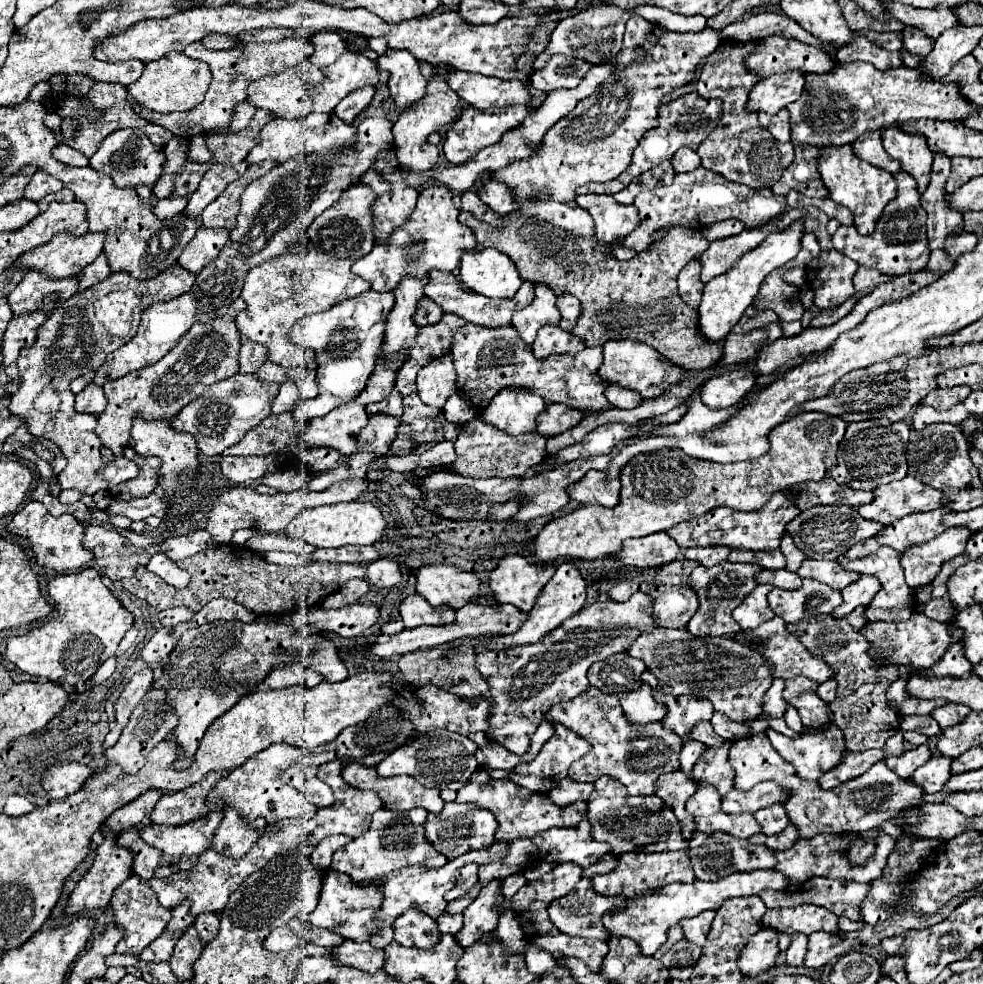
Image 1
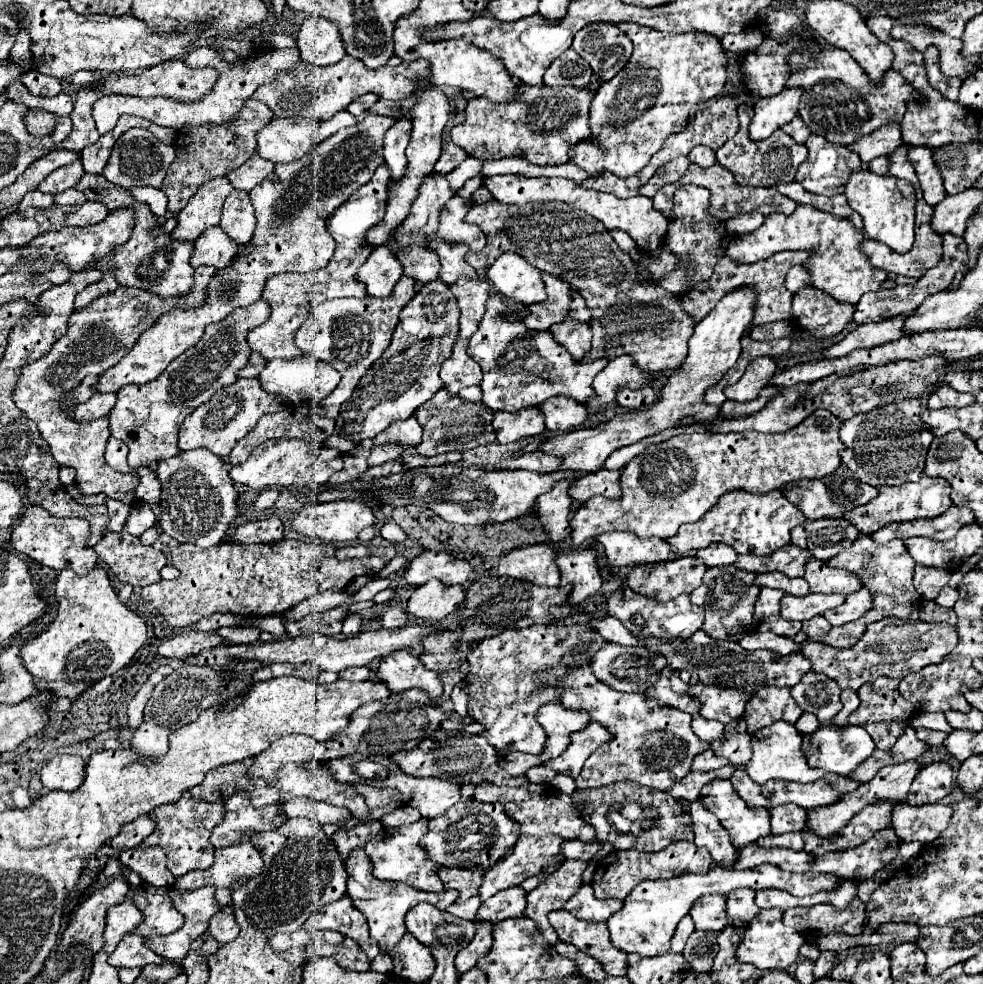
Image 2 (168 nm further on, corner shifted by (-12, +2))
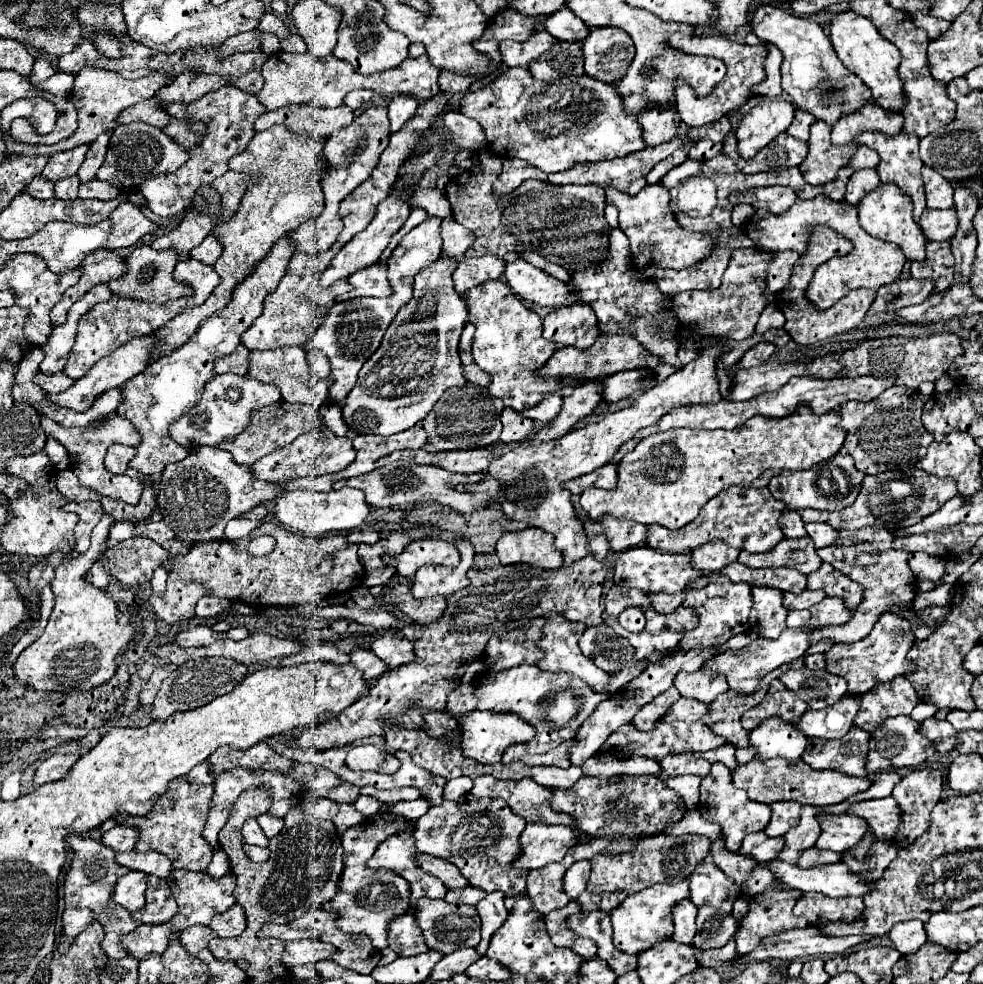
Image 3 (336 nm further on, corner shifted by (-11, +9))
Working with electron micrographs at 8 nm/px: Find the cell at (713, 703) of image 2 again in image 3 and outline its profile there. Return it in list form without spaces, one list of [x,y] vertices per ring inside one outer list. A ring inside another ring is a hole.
[[[809,627],[785,629],[779,635],[779,639],[775,639],[775,641],[773,639],[761,639],[759,637],[753,643],[749,643],[747,647],[743,647],[743,649],[729,649],[729,651],[721,653],[719,657],[713,657],[711,661],[705,663],[705,667],[711,669],[711,671],[725,673],[727,683],[729,683],[729,689],[735,689],[735,691],[741,691],[741,693],[753,693],[753,691],[759,689],[761,679],[769,671],[773,671],[773,669],[777,669],[777,667],[781,667],[785,663],[791,663],[791,661],[803,657],[805,651],[809,649],[809,645],[811,645],[809,643]]]

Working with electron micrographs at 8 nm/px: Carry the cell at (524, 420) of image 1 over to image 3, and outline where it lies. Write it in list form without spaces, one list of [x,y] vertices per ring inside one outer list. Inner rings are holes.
[[[509,407],[503,409],[501,413],[501,423],[503,423],[503,431],[499,441],[501,443],[515,443],[515,441],[523,441],[533,433],[533,421],[521,417],[517,411],[511,411]]]

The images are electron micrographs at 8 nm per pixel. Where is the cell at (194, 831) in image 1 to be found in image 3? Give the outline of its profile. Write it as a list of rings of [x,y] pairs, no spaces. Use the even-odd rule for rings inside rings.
[[[185,777],[175,779],[169,783],[169,789],[159,797],[157,811],[149,811],[147,815],[133,817],[133,815],[119,815],[115,821],[119,825],[129,825],[139,829],[139,841],[135,851],[159,851],[167,855],[173,863],[173,869],[187,869],[187,871],[205,871],[213,857],[211,845],[201,837],[207,811],[211,807],[213,787],[211,785],[191,785]]]

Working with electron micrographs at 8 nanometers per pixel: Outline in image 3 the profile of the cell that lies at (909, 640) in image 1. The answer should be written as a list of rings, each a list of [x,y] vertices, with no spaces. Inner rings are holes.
[[[885,613],[885,615],[881,615],[881,619],[875,623],[873,631],[865,639],[857,641],[855,645],[835,645],[829,653],[825,653],[827,671],[847,679],[849,695],[863,695],[869,689],[877,687],[879,683],[887,683],[887,681],[915,669],[915,665],[911,661],[907,661],[907,651],[911,649],[913,641],[915,641],[915,637],[907,629],[907,623],[905,623],[905,627],[899,623],[899,631],[897,631],[897,615]]]

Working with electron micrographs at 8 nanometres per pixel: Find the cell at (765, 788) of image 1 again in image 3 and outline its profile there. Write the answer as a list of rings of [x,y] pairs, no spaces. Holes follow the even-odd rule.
[[[771,759],[771,761],[749,761],[747,765],[739,765],[733,771],[733,783],[735,787],[747,791],[751,801],[759,803],[775,803],[775,801],[799,801],[801,805],[835,805],[843,803],[847,797],[853,797],[855,793],[865,791],[871,787],[871,777],[847,777],[837,771],[815,771],[811,769],[803,759],[799,761],[783,761],[783,759]]]

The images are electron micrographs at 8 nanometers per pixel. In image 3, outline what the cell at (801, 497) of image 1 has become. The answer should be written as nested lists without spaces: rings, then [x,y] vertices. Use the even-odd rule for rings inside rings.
[[[841,449],[831,461],[823,461],[823,465],[815,465],[815,469],[807,471],[783,471],[781,475],[773,477],[769,483],[769,491],[777,501],[783,501],[787,509],[801,511],[801,509],[823,509],[823,511],[839,511],[855,501],[861,489],[863,473],[855,469],[853,457]]]

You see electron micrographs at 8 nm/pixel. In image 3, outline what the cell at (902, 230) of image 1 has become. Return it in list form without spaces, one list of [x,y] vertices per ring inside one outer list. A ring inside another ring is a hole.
[[[869,131],[869,133],[859,133],[853,141],[857,145],[867,145],[867,147],[871,147],[879,153],[879,157],[881,157],[881,161],[879,161],[879,179],[881,179],[881,183],[897,183],[901,187],[901,191],[913,203],[913,219],[919,221],[919,215],[925,209],[925,189],[923,189],[923,179],[921,179],[923,161],[919,157],[919,137],[907,135],[907,133],[899,133],[895,137],[885,137],[885,133]]]

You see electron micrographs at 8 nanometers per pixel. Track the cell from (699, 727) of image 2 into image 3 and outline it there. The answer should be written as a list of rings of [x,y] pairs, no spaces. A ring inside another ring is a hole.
[[[679,697],[679,701],[675,701],[661,719],[663,721],[699,721],[703,719],[705,713],[707,713],[707,705],[703,705],[701,701]]]

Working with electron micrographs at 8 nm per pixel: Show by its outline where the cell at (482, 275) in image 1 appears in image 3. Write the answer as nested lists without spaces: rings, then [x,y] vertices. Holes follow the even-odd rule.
[[[523,259],[505,263],[505,277],[517,297],[533,301],[541,307],[563,307],[573,293],[569,283],[547,275]]]

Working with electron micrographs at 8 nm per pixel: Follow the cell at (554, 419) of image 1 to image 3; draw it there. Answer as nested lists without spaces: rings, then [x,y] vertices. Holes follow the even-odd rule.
[[[551,395],[551,397],[543,397],[543,401],[539,401],[531,409],[525,409],[521,415],[547,425],[553,421],[553,417],[559,413],[559,409],[561,409],[561,395]]]

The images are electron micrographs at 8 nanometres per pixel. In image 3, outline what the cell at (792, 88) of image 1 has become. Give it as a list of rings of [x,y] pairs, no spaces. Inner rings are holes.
[[[783,97],[757,103],[739,123],[735,137],[743,159],[755,157],[759,149],[771,143],[779,133],[785,133],[795,115],[795,107]]]

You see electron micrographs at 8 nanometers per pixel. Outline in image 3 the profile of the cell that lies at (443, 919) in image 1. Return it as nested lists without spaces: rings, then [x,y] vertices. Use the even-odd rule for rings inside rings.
[[[465,887],[465,889],[455,889],[455,891],[447,891],[445,895],[445,901],[447,903],[469,903],[469,905],[475,905],[479,899],[483,899],[485,893],[481,889],[475,889],[475,887]]]

